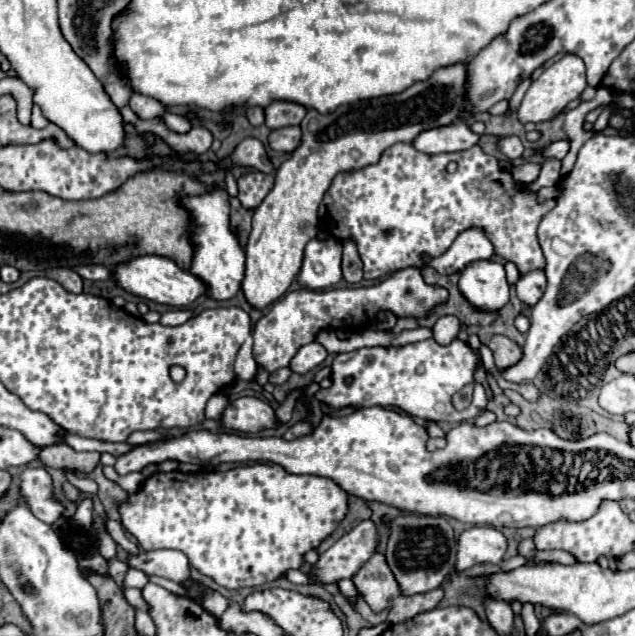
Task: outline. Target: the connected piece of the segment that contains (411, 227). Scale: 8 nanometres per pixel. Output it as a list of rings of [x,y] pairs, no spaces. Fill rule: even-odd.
[[[395,143],[383,151],[377,163],[367,165],[357,171],[337,173],[329,191],[323,197],[323,203],[319,209],[319,227],[323,227],[335,239],[353,237],[357,241],[357,249],[363,259],[365,279],[379,279],[399,269],[421,265],[423,263],[419,259],[421,253],[439,257],[451,247],[453,239],[461,231],[473,225],[485,229],[499,257],[517,263],[519,271],[525,273],[531,269],[545,267],[545,257],[541,253],[535,231],[541,217],[553,205],[555,205],[555,199],[549,199],[547,203],[539,205],[535,195],[515,189],[513,177],[507,171],[503,171],[497,165],[497,159],[493,155],[487,155],[479,145],[473,145],[471,149],[457,151],[457,153],[427,155],[427,153],[417,151],[411,143]],[[449,161],[457,163],[457,171],[453,175],[445,171]]]

